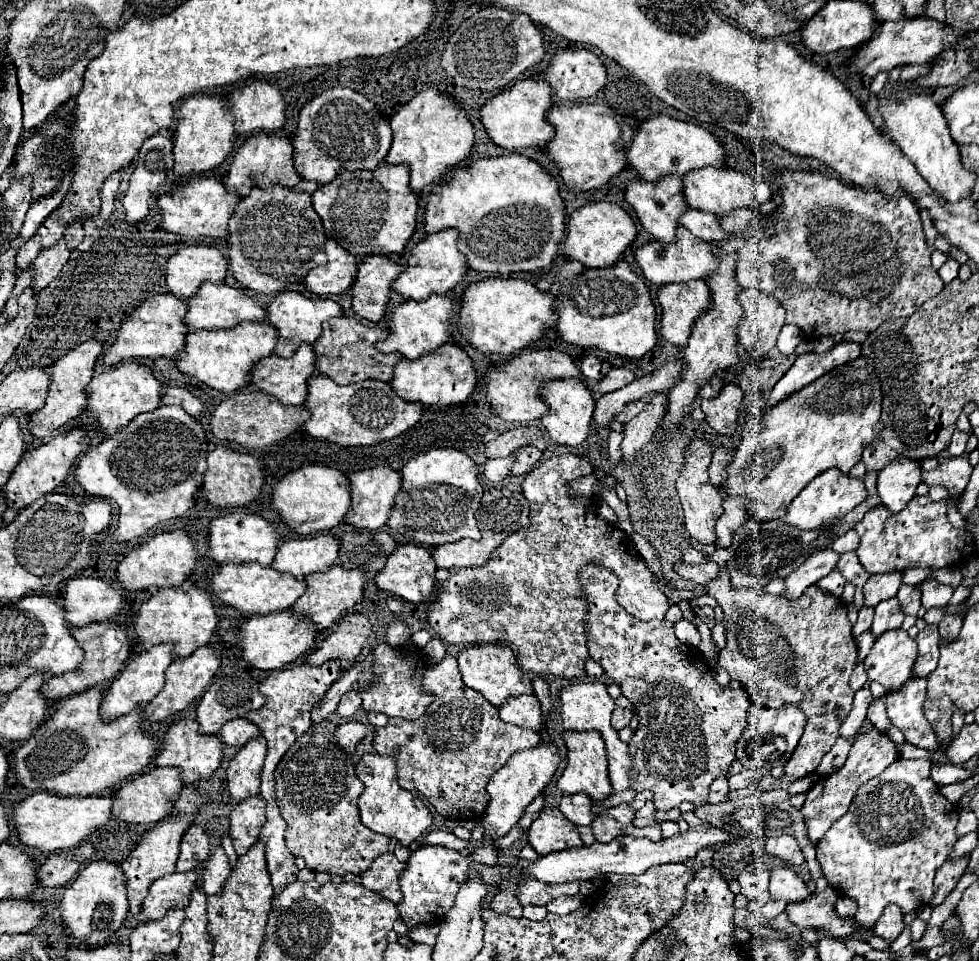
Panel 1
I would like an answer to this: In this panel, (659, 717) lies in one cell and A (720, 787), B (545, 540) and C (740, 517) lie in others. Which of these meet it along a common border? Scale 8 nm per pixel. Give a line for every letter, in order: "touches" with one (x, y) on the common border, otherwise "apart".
A: touches (714, 780)
B: touches (615, 598)
C: apart

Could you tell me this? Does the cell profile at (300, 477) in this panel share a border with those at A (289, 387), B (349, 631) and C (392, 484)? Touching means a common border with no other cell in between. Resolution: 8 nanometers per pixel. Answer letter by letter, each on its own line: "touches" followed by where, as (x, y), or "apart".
A: apart
B: apart
C: touches (350, 497)

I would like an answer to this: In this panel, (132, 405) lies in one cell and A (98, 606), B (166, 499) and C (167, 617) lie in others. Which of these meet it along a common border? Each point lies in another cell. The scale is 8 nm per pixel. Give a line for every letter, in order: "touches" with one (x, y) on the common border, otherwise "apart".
A: apart
B: touches (131, 420)
C: apart

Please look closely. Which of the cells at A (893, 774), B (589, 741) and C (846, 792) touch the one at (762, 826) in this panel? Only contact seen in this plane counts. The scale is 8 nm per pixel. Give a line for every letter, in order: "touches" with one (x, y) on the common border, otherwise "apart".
A: touches (816, 855)
B: apart
C: touches (806, 827)

